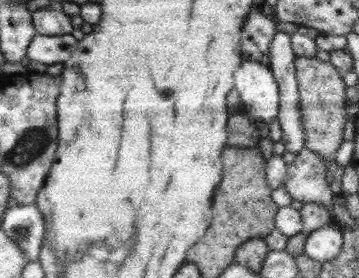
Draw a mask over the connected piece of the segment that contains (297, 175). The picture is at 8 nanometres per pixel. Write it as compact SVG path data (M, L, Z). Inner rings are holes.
M303 148L296 154L295 161L287 167L287 177L283 188L292 196L292 199L296 199L296 201L302 201L304 204L321 203L332 211L336 190L334 189L334 184L329 184L325 178L328 166L330 165L324 163L324 160L322 160L318 154Z

